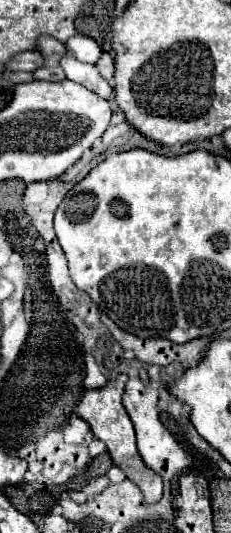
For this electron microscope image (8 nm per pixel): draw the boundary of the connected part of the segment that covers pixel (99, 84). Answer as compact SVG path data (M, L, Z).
M66 56L60 60L60 66L64 68L68 80L74 80L74 82L86 86L88 90L94 90L102 98L112 96L112 86L98 74L94 64L84 64L72 56Z

